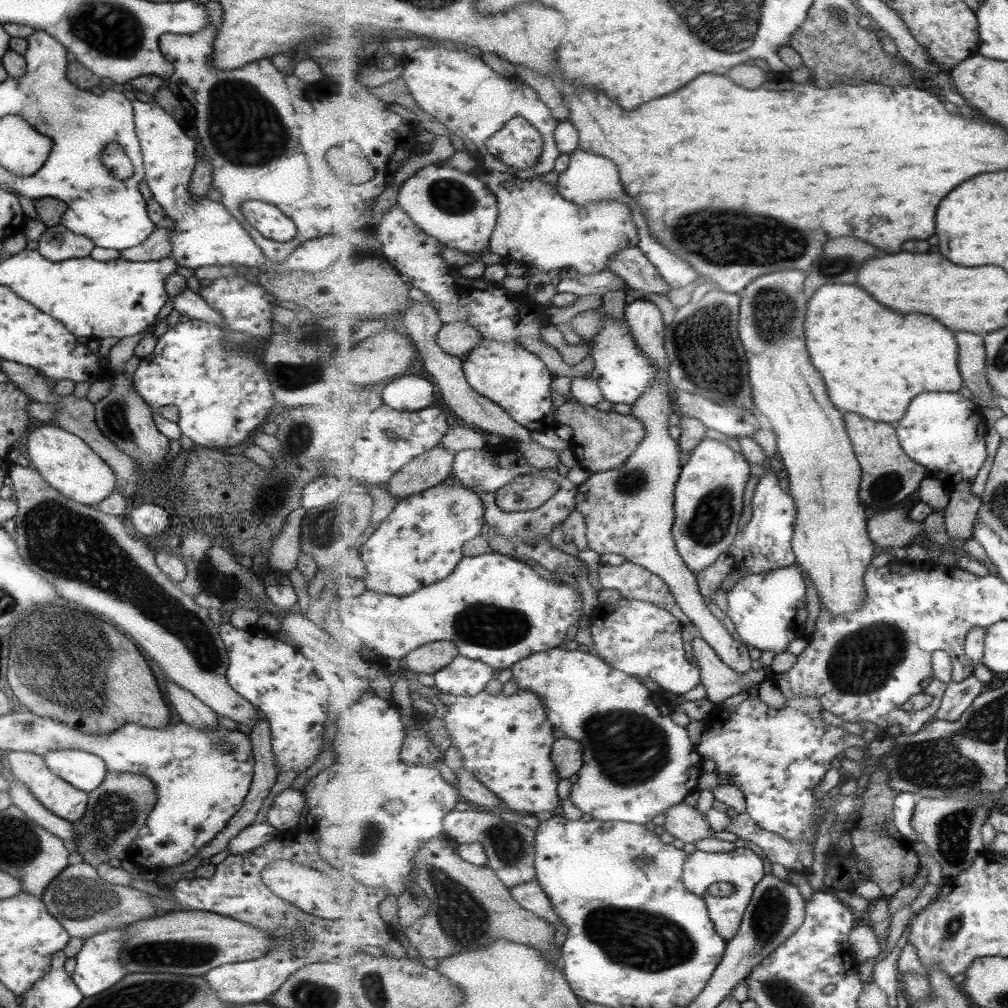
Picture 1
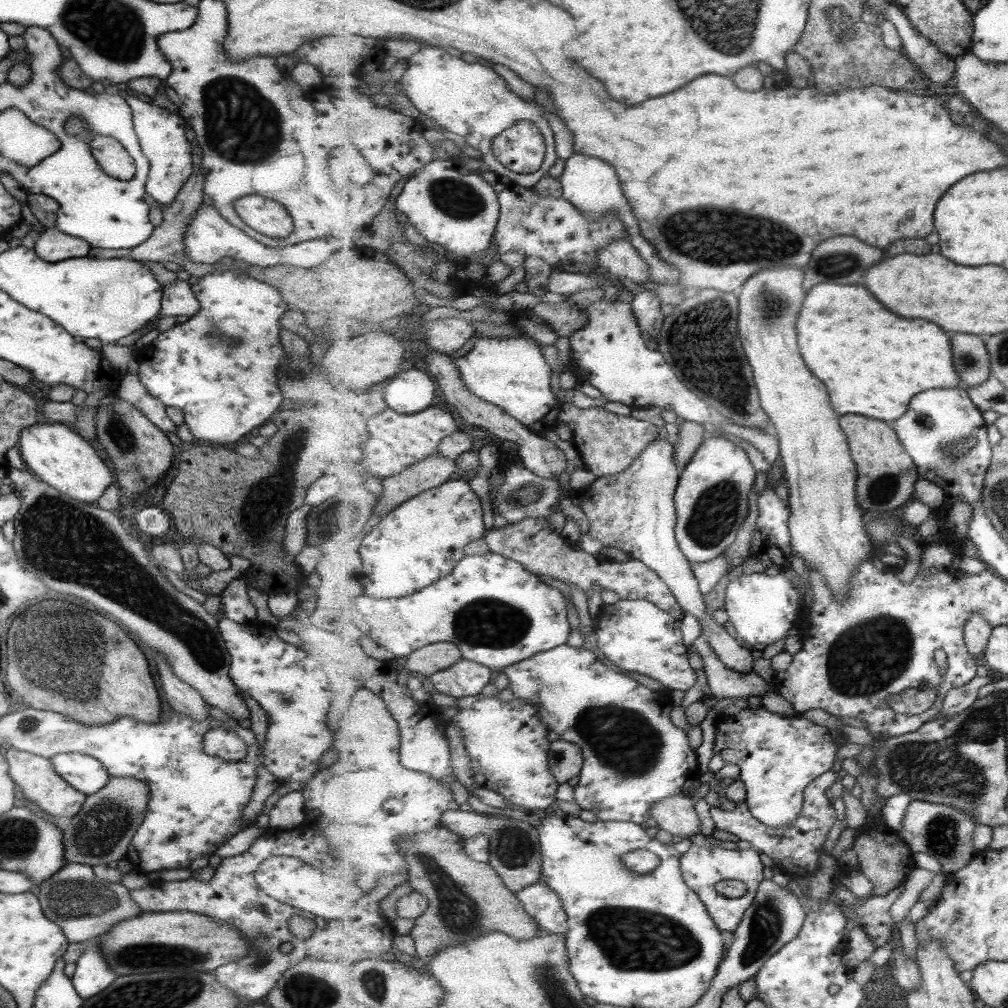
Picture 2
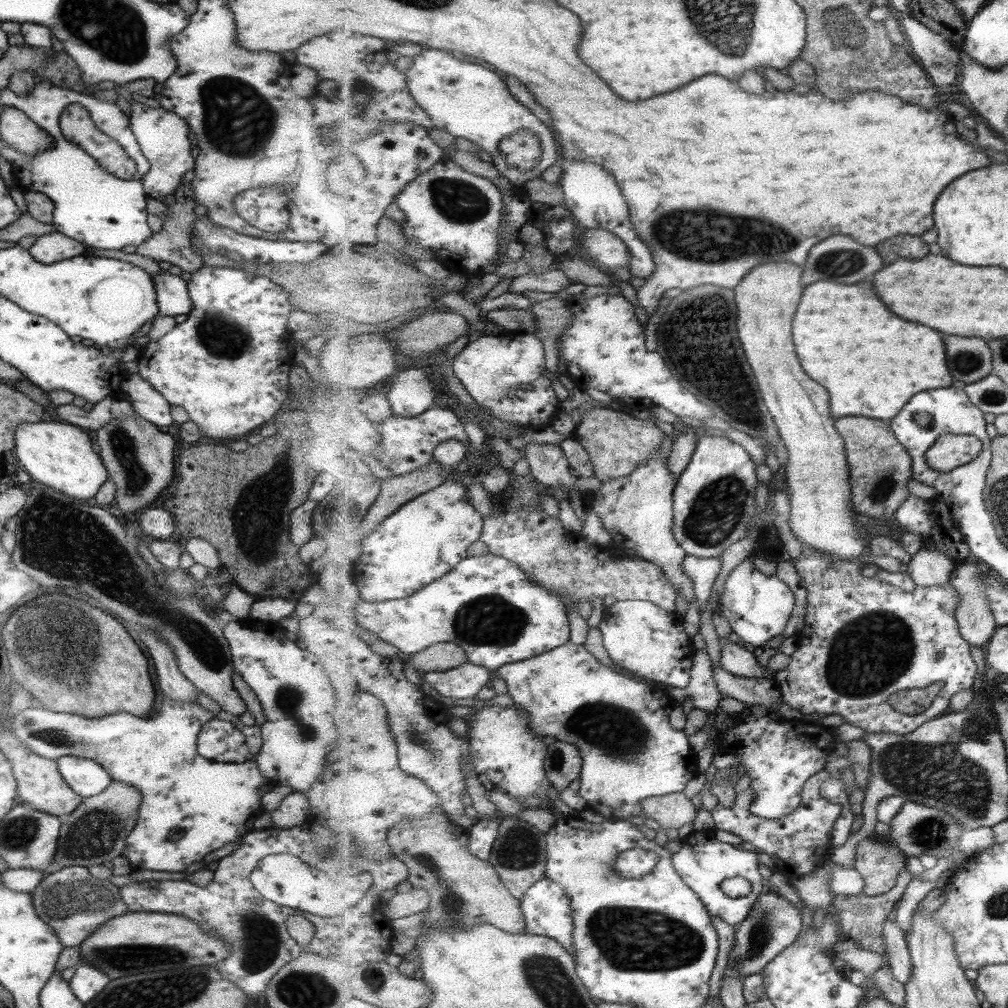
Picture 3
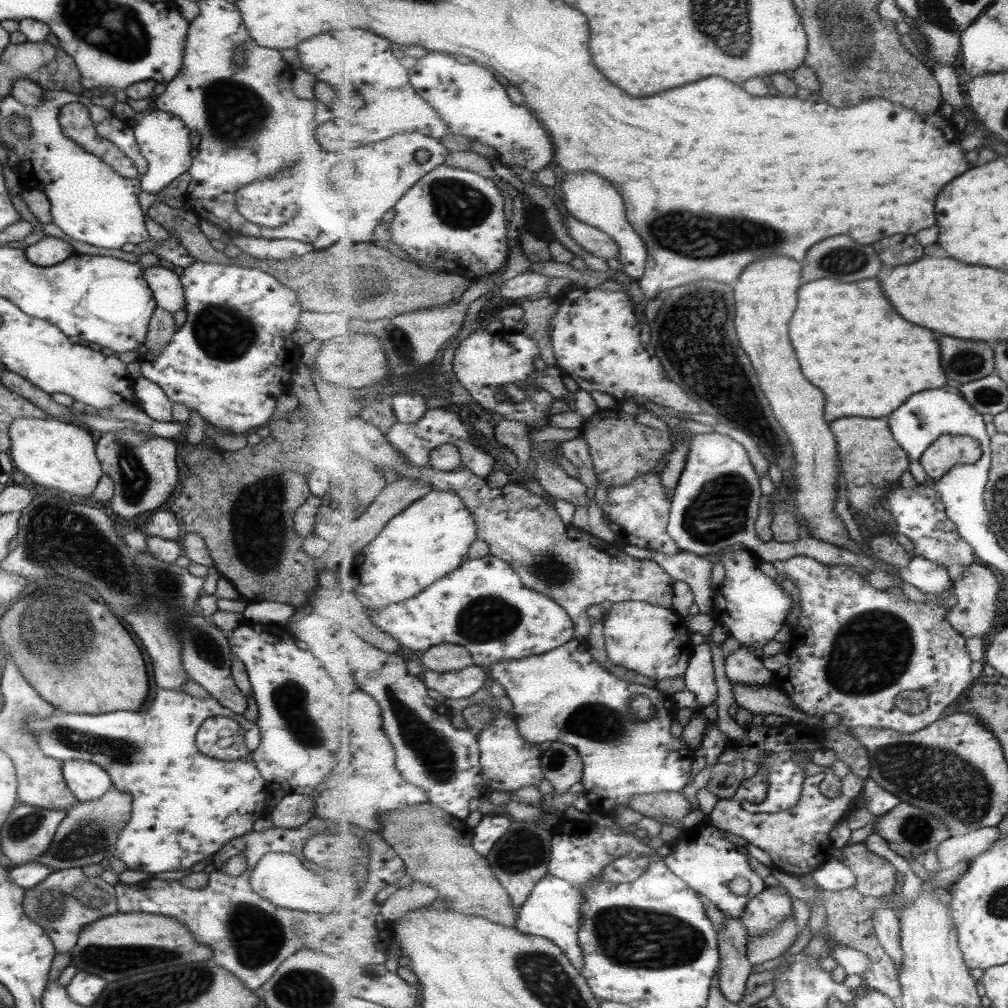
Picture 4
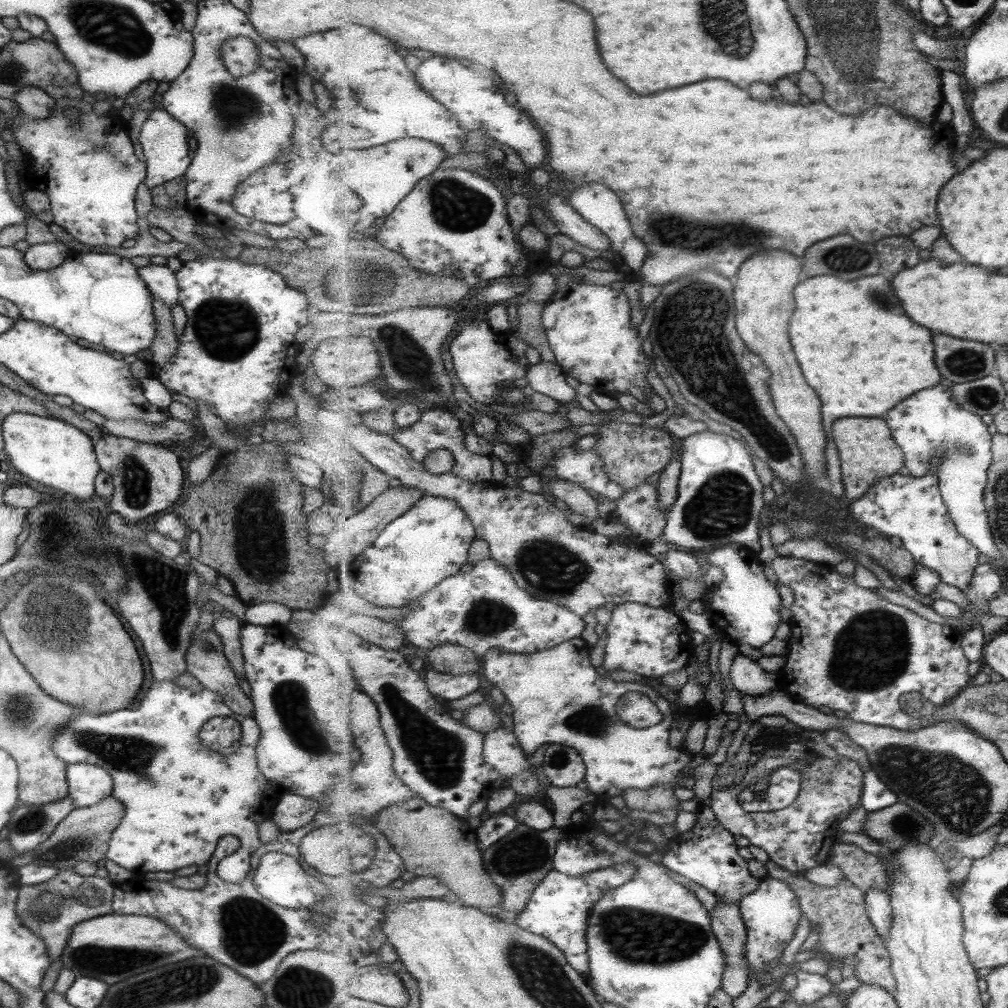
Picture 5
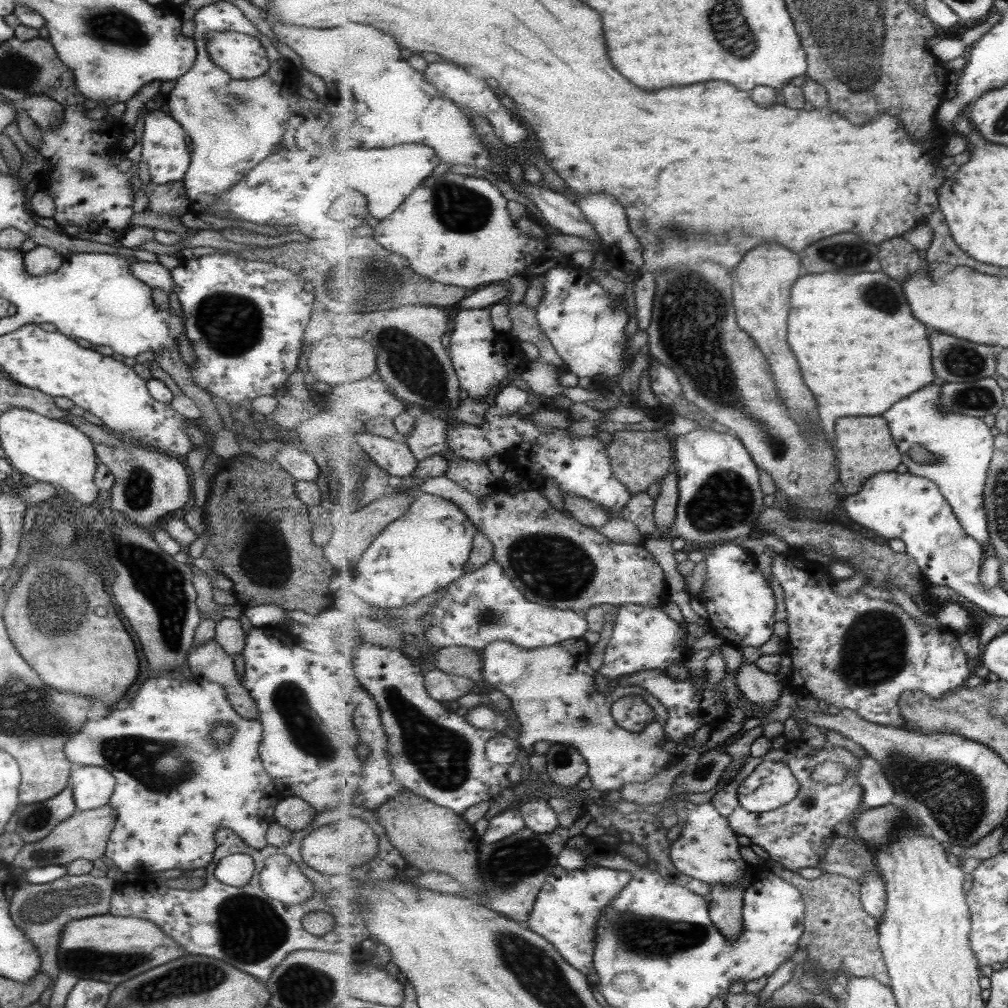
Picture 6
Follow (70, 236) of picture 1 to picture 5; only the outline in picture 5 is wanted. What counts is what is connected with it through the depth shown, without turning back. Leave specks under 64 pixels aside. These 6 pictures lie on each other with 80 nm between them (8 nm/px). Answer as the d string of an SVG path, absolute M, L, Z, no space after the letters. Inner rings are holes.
M45 242L41 244L32 244L22 253L23 262L31 270L50 270L59 266L71 249L67 248L63 243Z

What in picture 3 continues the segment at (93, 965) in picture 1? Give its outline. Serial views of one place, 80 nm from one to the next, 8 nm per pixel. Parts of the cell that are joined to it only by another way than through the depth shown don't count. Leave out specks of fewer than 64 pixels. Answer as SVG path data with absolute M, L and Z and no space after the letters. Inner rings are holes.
M84 960L77 963L76 966L75 973L68 982L68 987L73 996L79 1002L85 1004L109 982L109 978Z

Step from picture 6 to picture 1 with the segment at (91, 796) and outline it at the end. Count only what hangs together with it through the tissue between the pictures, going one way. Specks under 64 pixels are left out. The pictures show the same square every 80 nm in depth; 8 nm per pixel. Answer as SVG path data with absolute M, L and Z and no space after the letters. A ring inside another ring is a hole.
M52 750L42 757L55 776L85 793L95 790L107 773L104 762L98 756L82 750Z

